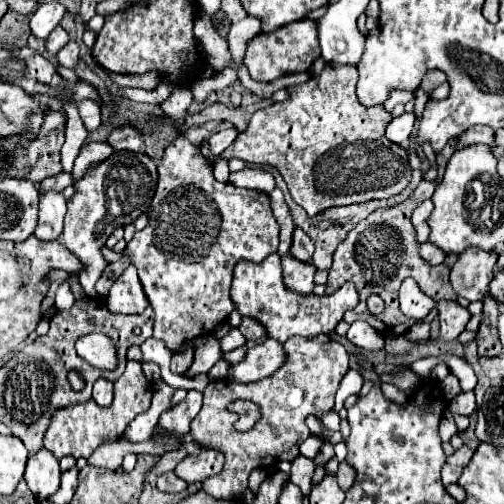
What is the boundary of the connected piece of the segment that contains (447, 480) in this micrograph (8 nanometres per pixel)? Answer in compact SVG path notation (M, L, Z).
M463 445L461 449L457 449L457 451L447 459L447 463L443 465L443 473L441 473L441 481L443 481L445 487L451 485L451 483L457 483L457 479L459 479L463 467L467 465L467 461L469 461L471 457L473 457L473 451L471 451L467 445Z

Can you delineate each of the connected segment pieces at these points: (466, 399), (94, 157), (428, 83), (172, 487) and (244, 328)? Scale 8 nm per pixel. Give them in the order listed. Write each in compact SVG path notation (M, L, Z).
M469 391L469 393L459 393L457 397L453 397L453 399L449 401L449 409L451 409L451 413L469 417L469 415L475 411L475 393L473 393L473 391Z
M87 143L87 145L83 145L79 157L75 159L73 179L81 179L93 165L99 165L111 153L113 153L113 149L107 143Z
M429 71L429 73L425 73L425 77L421 81L421 87L425 89L425 93L429 93L429 91L433 91L435 87L439 87L445 81L447 81L445 73L441 73L441 71Z
M163 473L159 479L157 479L157 489L165 491L165 493L179 493L181 489L185 489L185 481L181 481L175 473Z
M243 317L243 323L241 323L239 331L243 333L245 339L253 339L253 341L257 341L257 339L267 335L265 327L257 319L253 319L253 317Z

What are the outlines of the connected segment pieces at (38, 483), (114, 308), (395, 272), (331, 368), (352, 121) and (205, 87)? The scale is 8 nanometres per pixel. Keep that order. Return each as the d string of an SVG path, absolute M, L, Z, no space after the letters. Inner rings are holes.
M41 449L41 453L29 457L25 481L39 501L51 497L59 489L59 475L59 461L47 449Z
M129 265L123 271L123 275L113 283L111 291L107 293L105 305L111 313L125 313L125 315L137 315L149 305L141 281L137 277L137 269L133 265Z
M451 139L443 151L437 153L437 179L429 185L419 185L403 203L389 207L389 209L377 209L373 211L365 221L361 221L349 235L347 239L337 247L337 251L333 253L333 265L329 269L329 279L327 279L327 289L325 295L335 293L341 285L345 285L345 281L353 281L353 285L357 285L357 293L361 293L363 301L371 295L377 293L383 301L385 301L385 309L381 315L371 315L367 311L367 307L363 307L363 301L359 301L349 313L345 313L345 321L353 323L355 319L363 319L367 321L371 327L375 327L381 335L385 337L395 337L395 335L403 335L415 321L413 319L405 319L405 315L399 311L399 287L401 283L411 277L417 281L419 289L429 295L435 301L441 299L457 299L457 293L453 293L453 287L449 283L449 269L445 265L439 267L429 267L427 263L421 261L419 253L417 253L417 243L415 243L415 235L413 235L413 225L411 225L411 211L425 199L432 197L435 187L442 181L447 161L449 157L455 153L455 143L457 139Z
M291 337L283 343L283 347L287 353L287 361L271 377L265 377L265 379L255 381L255 383L235 383L235 381L227 381L227 379L225 381L209 381L209 385L203 391L203 407L201 407L201 413L197 413L197 417L191 421L191 435L205 449L219 449L225 455L223 471L213 475L211 479L203 481L203 491L215 499L239 497L243 493L243 489L247 487L249 473L257 467L269 469L273 463L277 465L281 461L293 461L299 455L299 445L305 441L305 437L309 437L309 429L307 429L305 419L309 415L319 417L319 413L327 413L333 409L335 391L337 391L343 375L349 369L349 355L347 355L345 347L337 341L317 343L317 341L309 341L305 337ZM237 399L255 399L255 403L263 411L263 417L257 421L257 425L251 431L245 431L245 433L237 431L235 429L235 413L227 411L227 405L237 401Z
M327 63L325 69L323 69L317 77L311 77L311 79L309 79L307 83L303 83L303 85L287 87L287 91L289 91L289 99L287 99L287 101L283 101L283 103L273 103L273 105L269 105L269 107L265 107L265 109L259 109L259 111L253 115L249 127L247 127L243 133L237 135L237 139L221 153L221 157L225 157L227 161L233 159L233 157L237 157L237 159L243 159L243 161L249 161L249 163L255 163L255 165L271 165L271 167L275 167L275 169L281 173L281 177L285 179L293 201L295 201L299 207L303 207L309 217L313 217L313 215L317 215L317 213L321 213L321 211L325 211L325 209L329 209L329 207L351 205L351 203L363 203L363 201L371 201L371 199L389 199L389 197L401 193L401 191L407 187L407 183L411 181L411 167L409 167L409 163L407 163L407 151L401 149L399 145L387 141L387 137L385 137L385 127L387 127L389 121L391 121L391 113L387 113L383 105L375 105L375 107L365 107L365 105L361 105L359 99L357 99L357 95L355 95L355 83L357 83L357 69L355 69L353 65L333 65L333 63Z
M223 69L217 77L213 79L201 79L201 81L195 81L191 91L193 91L193 99L197 103L205 103L205 99L215 93L215 91L221 91L225 89L229 83L233 83L237 79L237 73L233 69Z

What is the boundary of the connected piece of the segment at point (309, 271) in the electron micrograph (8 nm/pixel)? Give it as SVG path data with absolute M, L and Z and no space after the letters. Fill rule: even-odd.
M287 255L281 259L281 269L283 269L285 287L293 289L295 293L309 295L311 289L315 287L315 283L313 283L315 267L311 263L301 263L301 261L293 259L291 255Z

